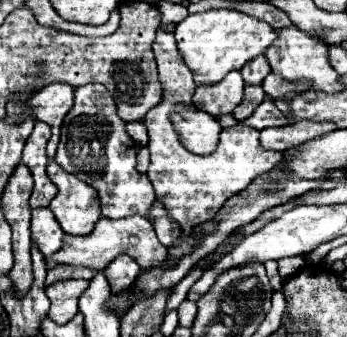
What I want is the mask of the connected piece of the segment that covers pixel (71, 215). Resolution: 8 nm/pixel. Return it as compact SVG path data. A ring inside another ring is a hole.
M50 160L46 170L50 180L58 186L58 194L48 208L54 212L62 230L66 234L90 234L100 218L98 192L60 168L56 160Z

